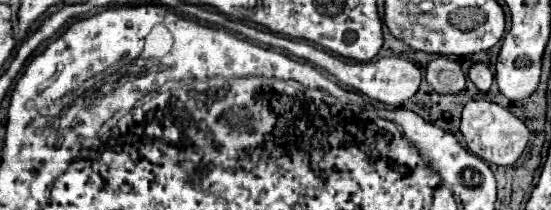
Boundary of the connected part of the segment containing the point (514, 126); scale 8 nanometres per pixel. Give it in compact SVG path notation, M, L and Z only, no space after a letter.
M486 99L468 101L464 105L460 131L466 139L468 149L474 155L478 155L480 159L484 159L488 163L496 163L496 165L512 165L522 155L522 151L526 149L526 145L530 141L530 131L522 119L518 119L506 107L502 107L494 101L486 101Z

